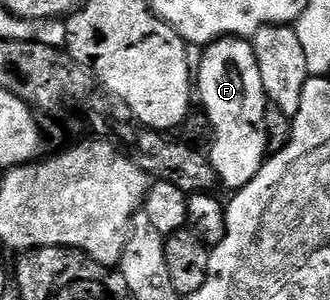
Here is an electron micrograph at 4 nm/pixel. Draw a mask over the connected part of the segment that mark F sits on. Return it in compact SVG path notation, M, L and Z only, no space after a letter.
M223 36L212 44L204 45L201 65L195 68L195 88L199 93L199 104L205 107L205 116L209 119L209 128L213 131L213 141L207 151L207 163L212 175L218 176L229 190L243 187L261 169L267 159L265 152L265 108L267 97L263 90L263 78L259 75L259 64L255 50L248 39L240 36Z

